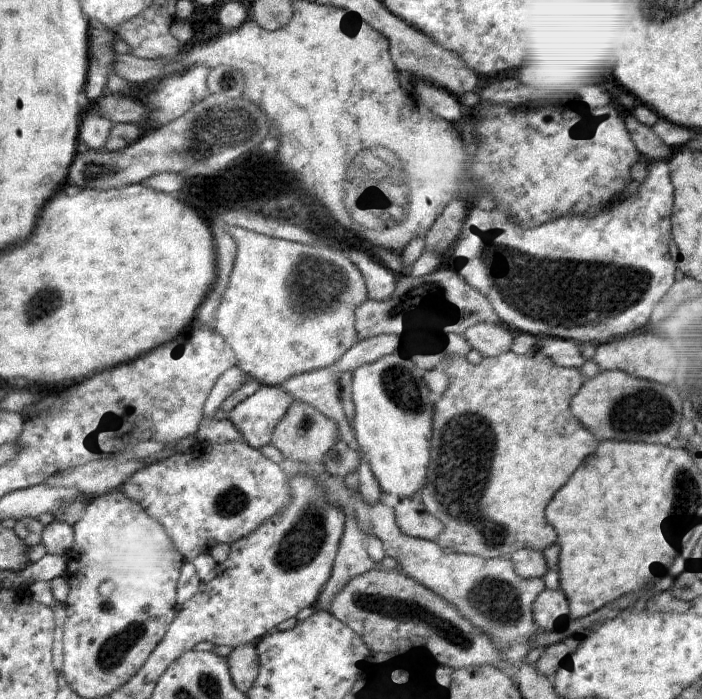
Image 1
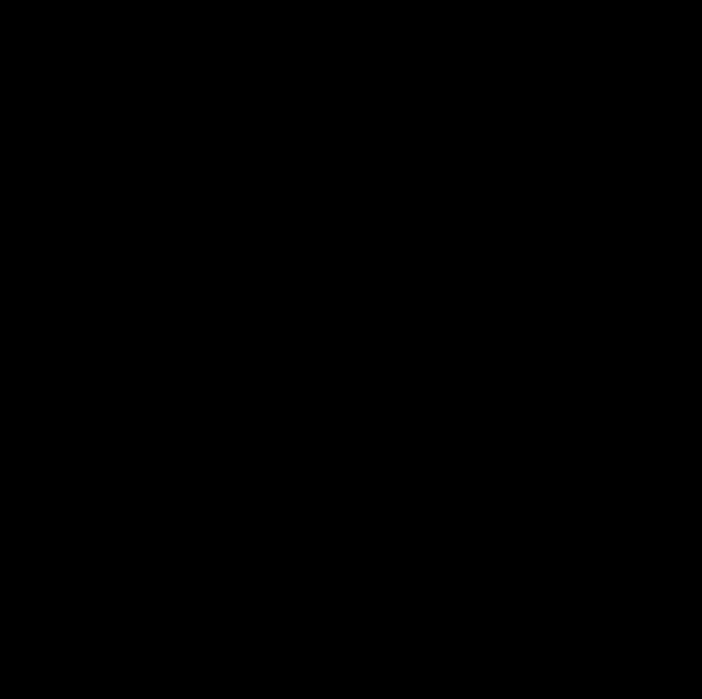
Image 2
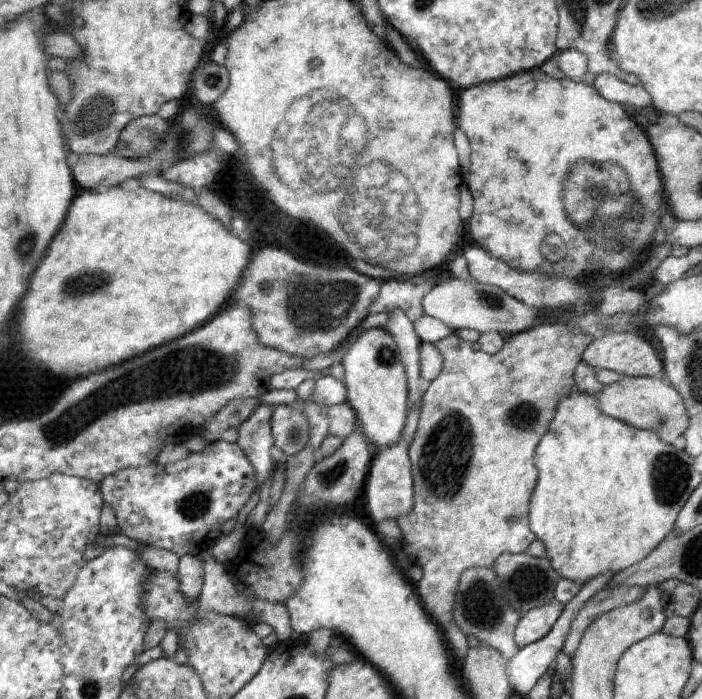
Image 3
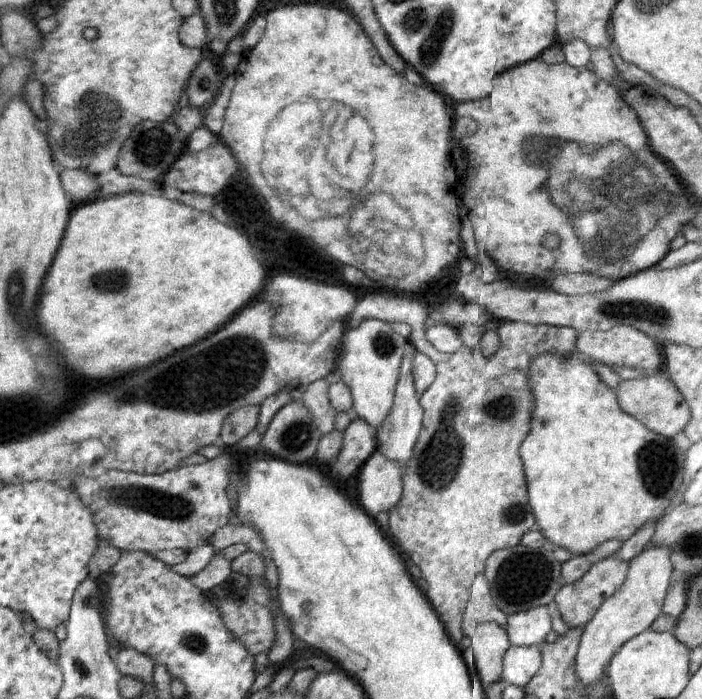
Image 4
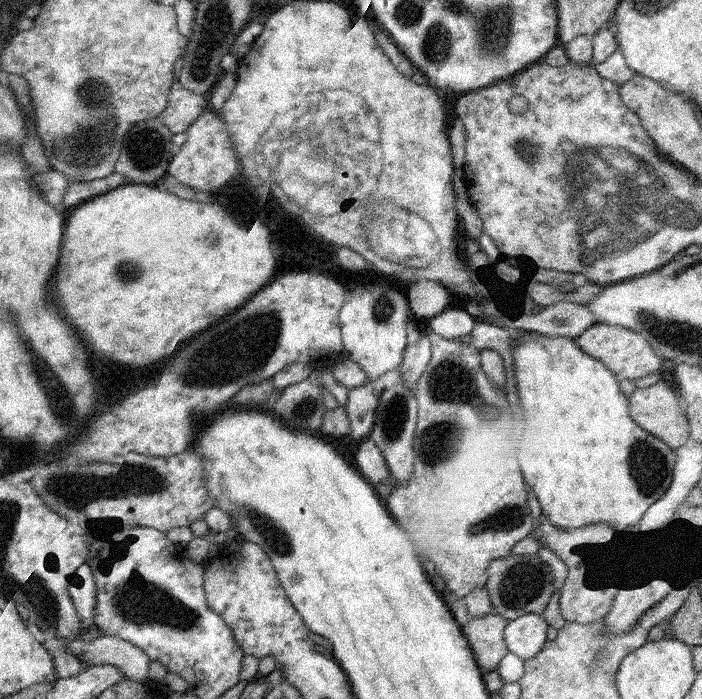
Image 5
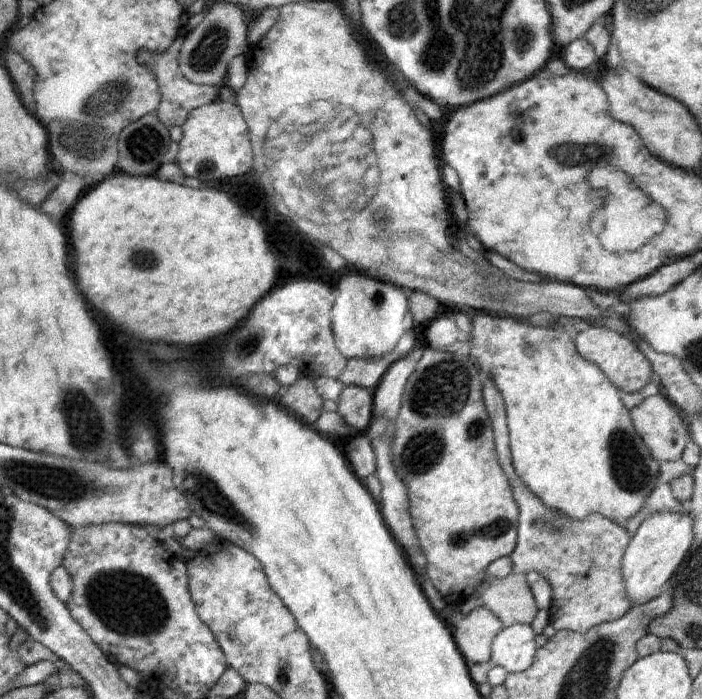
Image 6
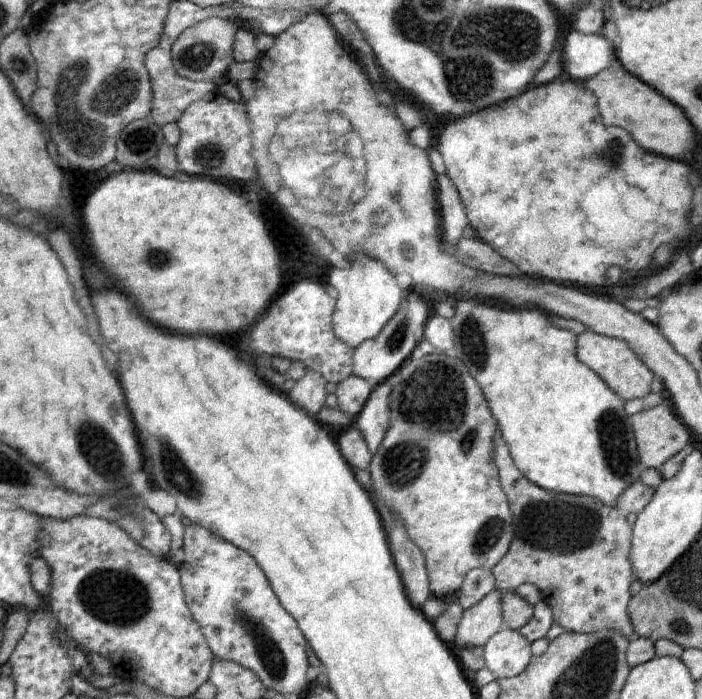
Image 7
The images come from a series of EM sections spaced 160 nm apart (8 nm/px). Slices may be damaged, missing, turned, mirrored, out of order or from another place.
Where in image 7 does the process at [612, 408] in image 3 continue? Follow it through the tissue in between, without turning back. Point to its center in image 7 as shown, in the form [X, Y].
[660, 436]

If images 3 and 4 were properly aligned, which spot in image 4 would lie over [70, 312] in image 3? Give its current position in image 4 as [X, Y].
[70, 321]

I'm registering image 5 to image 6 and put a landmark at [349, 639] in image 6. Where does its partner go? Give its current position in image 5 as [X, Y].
[353, 632]

